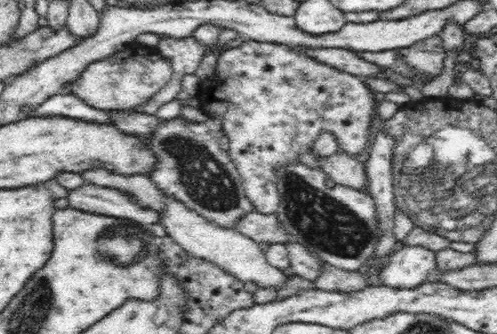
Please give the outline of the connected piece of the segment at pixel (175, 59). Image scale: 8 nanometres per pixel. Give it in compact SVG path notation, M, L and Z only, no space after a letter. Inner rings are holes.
M193 36L187 38L163 37L156 47L159 55L171 65L173 76L169 84L151 97L146 105L135 110L124 111L124 113L155 114L161 105L165 105L177 97L177 93L183 89L182 81L185 75L195 74L201 59L211 53L211 49L213 49L213 47L199 44Z

